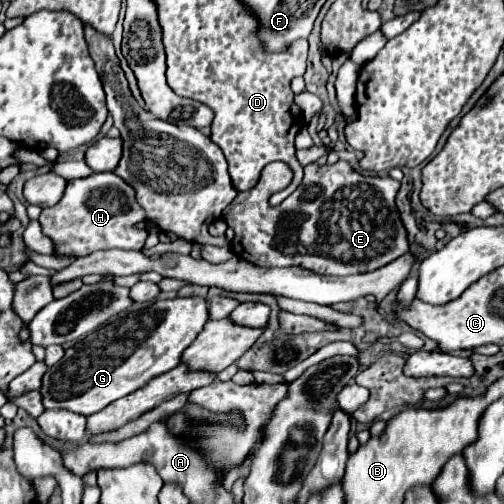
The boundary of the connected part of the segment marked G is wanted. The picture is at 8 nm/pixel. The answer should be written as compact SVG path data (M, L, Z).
M201 297L157 299L151 307L129 311L65 349L65 357L43 375L41 395L45 409L67 409L93 415L109 403L143 389L151 379L179 365L181 353L195 341L207 323L207 303Z

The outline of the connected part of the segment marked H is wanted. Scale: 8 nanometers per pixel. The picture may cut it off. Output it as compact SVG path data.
M93 173L67 181L61 201L43 209L39 215L43 233L59 245L61 253L77 253L79 257L99 249L143 249L147 231L135 229L135 223L143 219L145 213L141 213L133 189L115 173Z

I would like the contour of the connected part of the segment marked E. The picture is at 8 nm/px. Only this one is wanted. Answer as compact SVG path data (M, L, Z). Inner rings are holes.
M337 161L335 165L317 165L309 163L305 167L305 177L301 185L277 207L269 205L269 197L289 185L289 165L287 163L269 163L259 183L247 193L239 193L229 207L225 207L225 221L235 231L231 243L233 253L257 267L291 267L301 265L319 275L355 275L375 271L393 259L409 251L407 231L399 217L395 197L401 183L391 177L363 177L351 169L347 161Z

